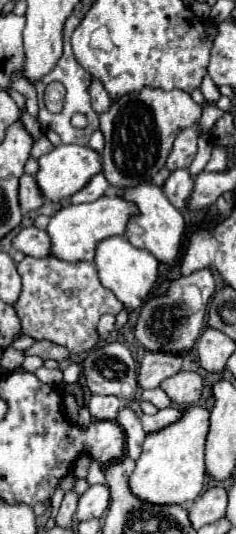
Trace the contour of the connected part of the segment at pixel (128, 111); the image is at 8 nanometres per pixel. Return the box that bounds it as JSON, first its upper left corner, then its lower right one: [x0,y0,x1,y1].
[100,88,202,188]

